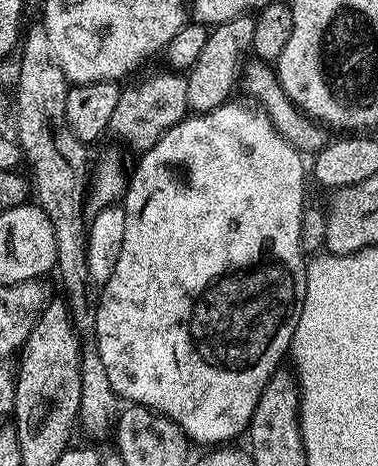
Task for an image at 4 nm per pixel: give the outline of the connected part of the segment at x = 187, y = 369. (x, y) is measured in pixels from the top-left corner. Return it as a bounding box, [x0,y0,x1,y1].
[94,103,308,447]

